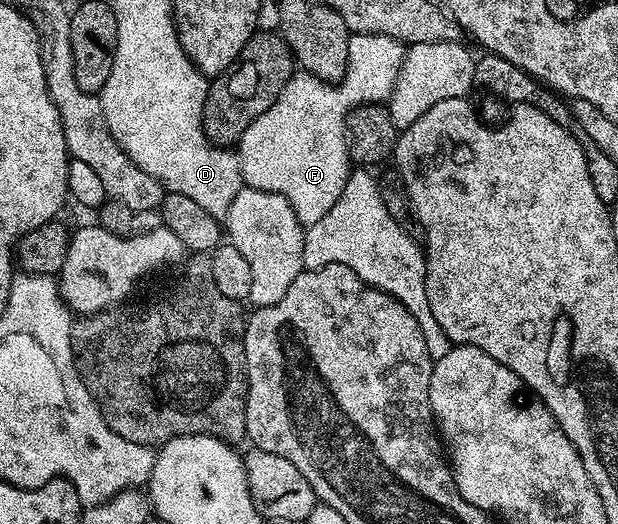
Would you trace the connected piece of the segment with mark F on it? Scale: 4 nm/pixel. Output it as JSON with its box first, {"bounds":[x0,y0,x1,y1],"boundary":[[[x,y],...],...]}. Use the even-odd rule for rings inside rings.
{"bounds":[238,32,405,226],"boundary":[[[353,32],[348,37],[348,69],[337,84],[322,82],[303,70],[293,71],[274,106],[258,114],[242,134],[238,157],[243,183],[249,188],[282,194],[305,226],[323,218],[338,202],[342,186],[348,181],[348,113],[360,104],[387,101],[405,51],[405,45],[386,34]]]}

